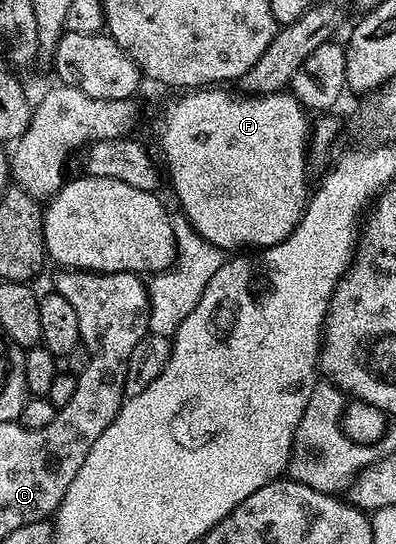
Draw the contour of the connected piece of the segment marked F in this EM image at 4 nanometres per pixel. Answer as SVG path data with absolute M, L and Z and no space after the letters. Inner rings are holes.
M190 88L179 94L182 95L180 95L179 98L172 99L162 110L162 158L166 161L166 170L164 166L164 174L165 177L166 174L170 177L170 186L174 189L175 196L178 197L177 209L188 219L194 231L197 232L201 238L208 240L213 246L218 246L224 252L242 252L247 248L265 248L268 246L275 246L277 242L285 240L285 238L294 231L298 221L302 219L302 213L305 212L306 203L308 201L308 188L306 190L306 150L308 154L308 147L312 142L312 118L306 107L302 106L300 100L294 98L293 94L289 92L275 92L272 94L247 94L236 92L236 94L233 94L230 88Z

